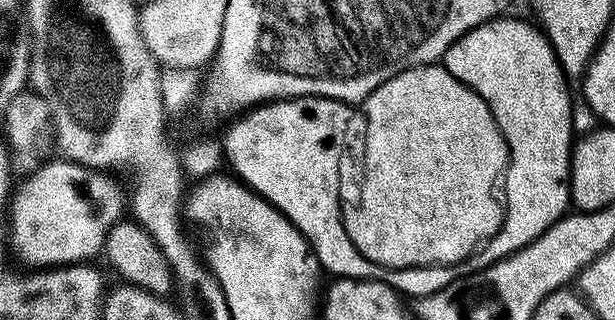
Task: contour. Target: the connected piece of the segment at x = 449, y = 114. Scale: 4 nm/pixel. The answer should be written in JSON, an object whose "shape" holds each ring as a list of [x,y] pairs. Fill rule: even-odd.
{"shape":[[[443,65],[409,67],[399,72],[383,85],[379,85],[350,114],[345,148],[341,150],[339,165],[339,195],[341,197],[341,219],[345,222],[347,237],[363,242],[363,254],[378,267],[407,267],[410,269],[432,269],[438,265],[464,263],[501,228],[503,207],[493,196],[493,186],[498,186],[509,165],[509,146],[483,97],[475,93],[463,81],[459,81]]]}

